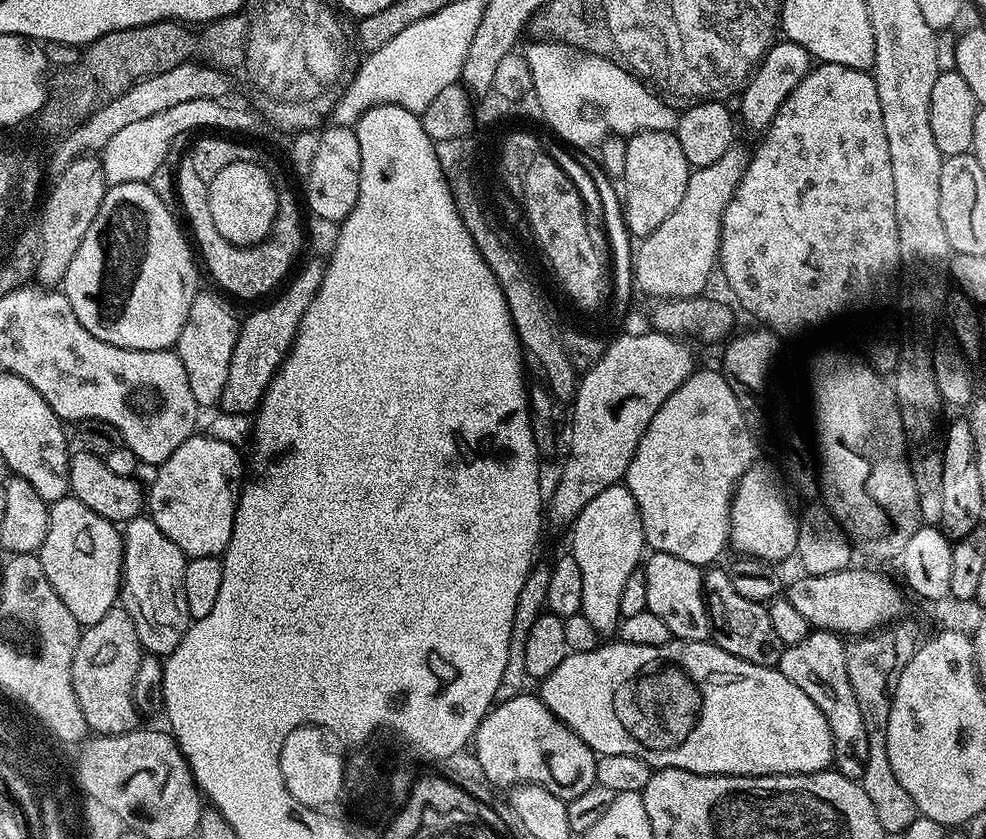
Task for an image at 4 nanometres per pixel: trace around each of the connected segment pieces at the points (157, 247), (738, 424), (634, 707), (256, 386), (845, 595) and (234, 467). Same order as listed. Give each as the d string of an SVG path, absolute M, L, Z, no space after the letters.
M139 180L138 182L113 184L109 187L102 206L98 210L98 218L94 218L90 230L86 230L86 238L82 238L82 246L78 246L78 254L74 254L74 262L70 262L62 281L62 291L68 297L70 306L74 306L74 314L78 314L78 322L82 322L82 326L86 326L86 330L90 334L94 334L94 338L102 338L102 342L110 342L114 346L133 348L134 350L154 350L155 352L163 352L175 345L178 334L182 334L186 314L190 314L190 306L198 291L198 285L196 285L198 260L185 229L183 227L180 229L176 225L174 217L176 217L174 212L163 204L162 199L158 198L158 194L154 192L148 182Z
M693 371L692 375L686 378L686 382L682 382L682 386L678 386L678 390L674 390L674 394L670 394L670 398L666 398L666 402L662 402L662 406L658 410L658 414L654 414L650 426L646 426L646 430L638 442L638 450L634 450L634 458L624 475L623 483L630 490L634 502L638 506L638 514L642 518L642 530L647 547L655 552L672 554L699 568L715 563L717 561L715 559L721 554L723 548L727 547L729 541L730 506L732 505L732 496L736 492L736 484L742 478L744 471L757 459L756 452L758 453L758 445L752 439L752 431L748 429L748 423L742 414L742 406L738 406L738 398L734 398L734 390L730 390L723 371Z
M673 638L662 646L604 642L594 650L569 652L556 669L550 670L550 674L539 681L538 688L540 688L538 689L540 701L567 728L574 730L574 734L578 734L578 738L582 738L582 742L586 742L586 746L590 746L590 750L597 756L630 754L630 758L640 758L654 770L677 768L703 776L797 776L811 772L826 772L834 764L832 735L822 710L818 710L818 706L814 706L814 702L810 702L810 698L806 698L806 694L802 694L802 690L798 690L798 686L794 686L794 682L790 682L790 678L786 678L786 674L782 674L779 667L754 666L742 658L734 658L734 654L726 654L726 650L722 650L715 642L708 640Z
M316 260L310 261L300 273L297 271L287 281L288 289L269 308L260 308L248 317L243 317L234 354L230 354L230 374L226 374L226 386L222 389L219 411L252 414L260 407L264 391L268 389L274 374L280 369L280 363L292 349L300 319L306 314L314 294L318 294L324 269L325 265L321 261L320 264Z
M849 566L834 574L801 575L801 580L794 581L789 588L787 585L786 598L790 606L794 606L813 629L835 632L841 638L867 636L877 631L895 617L892 615L903 606L905 593L900 593L886 577L871 576L856 567Z
M193 434L155 469L152 488L150 484L146 492L147 515L188 558L220 556L230 542L238 482L246 476L246 464L240 461L240 455L241 449L230 446L230 442L218 442L218 438L207 434Z

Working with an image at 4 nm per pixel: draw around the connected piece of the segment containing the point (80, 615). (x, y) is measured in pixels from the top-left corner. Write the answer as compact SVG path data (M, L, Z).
M70 494L51 501L46 542L42 542L38 555L50 586L54 586L54 594L62 598L62 606L74 614L80 625L99 622L110 609L117 607L120 570L124 567L122 532L112 521L102 518L102 514L94 514L90 506L82 506Z

